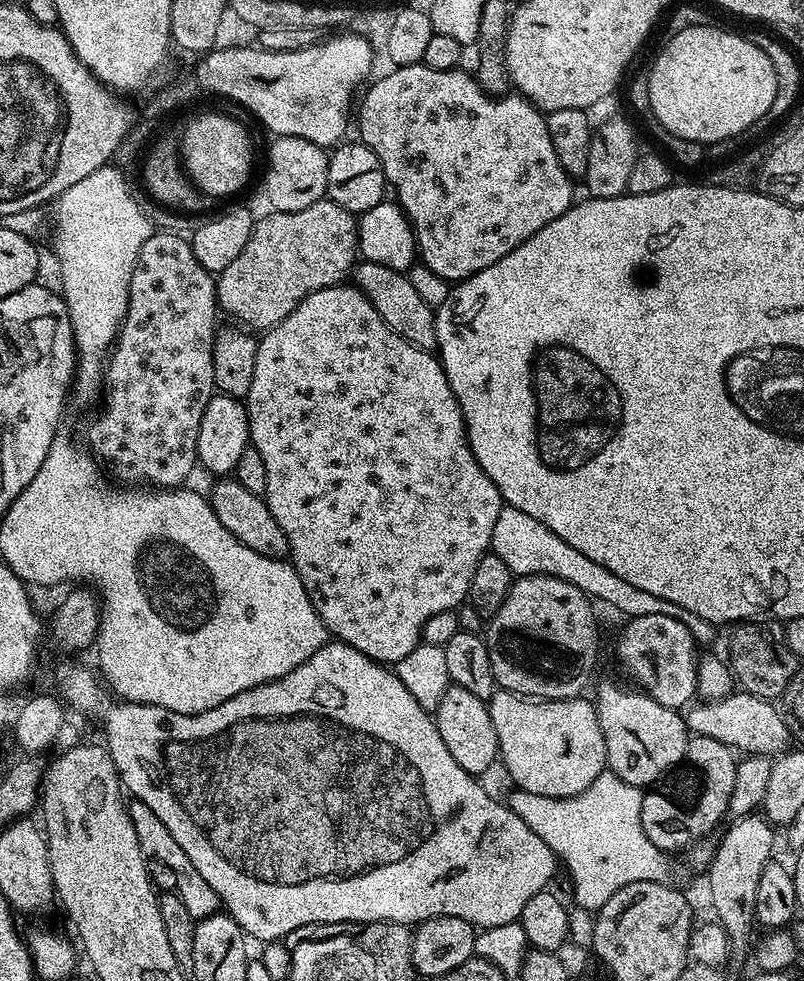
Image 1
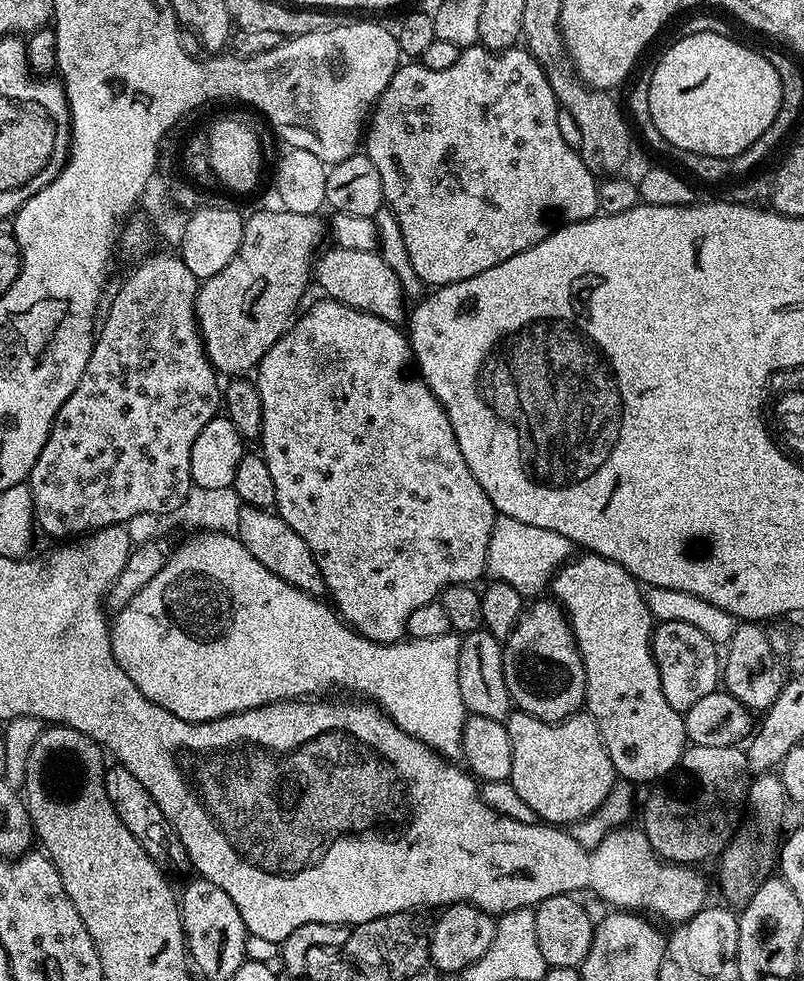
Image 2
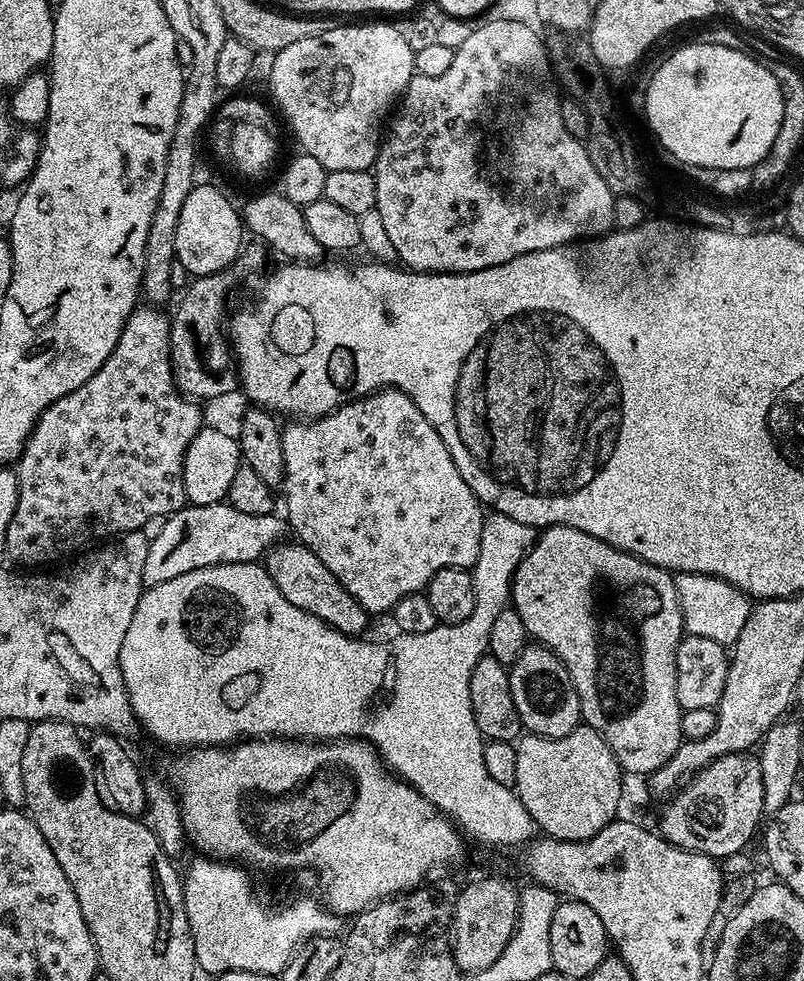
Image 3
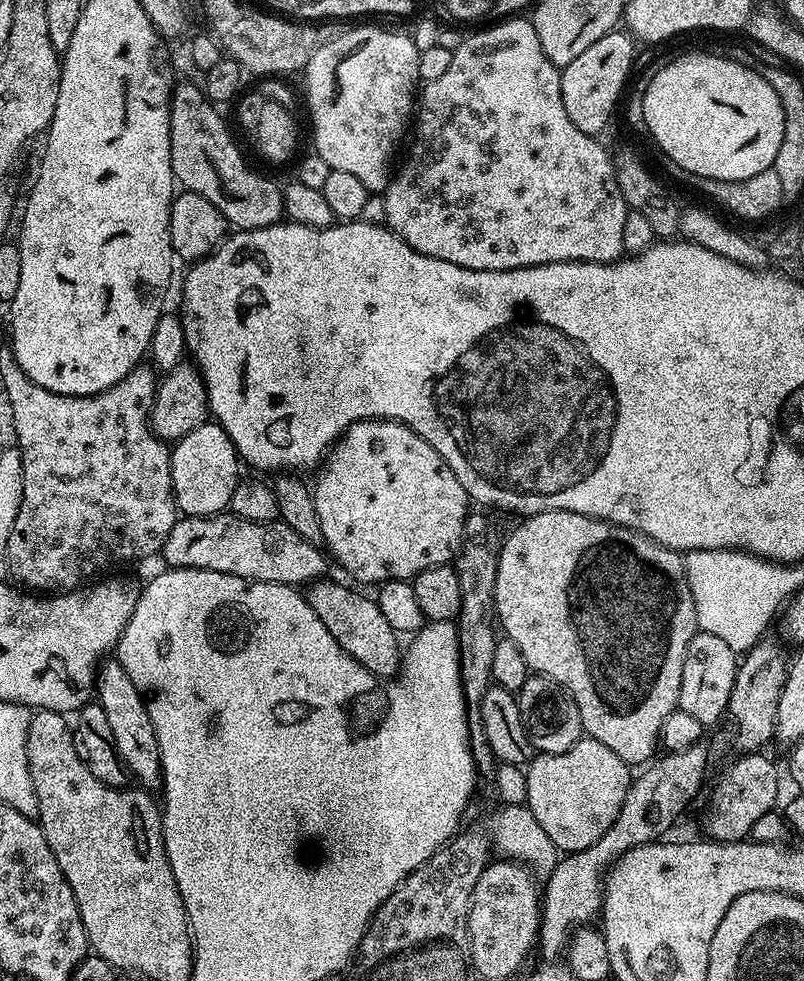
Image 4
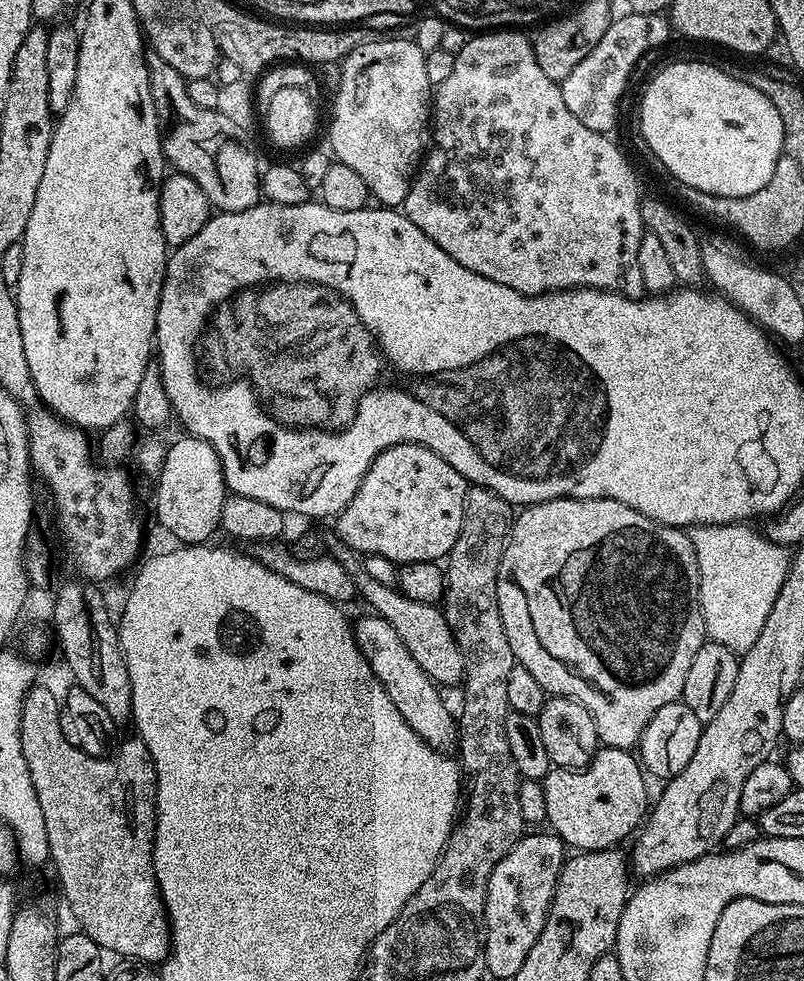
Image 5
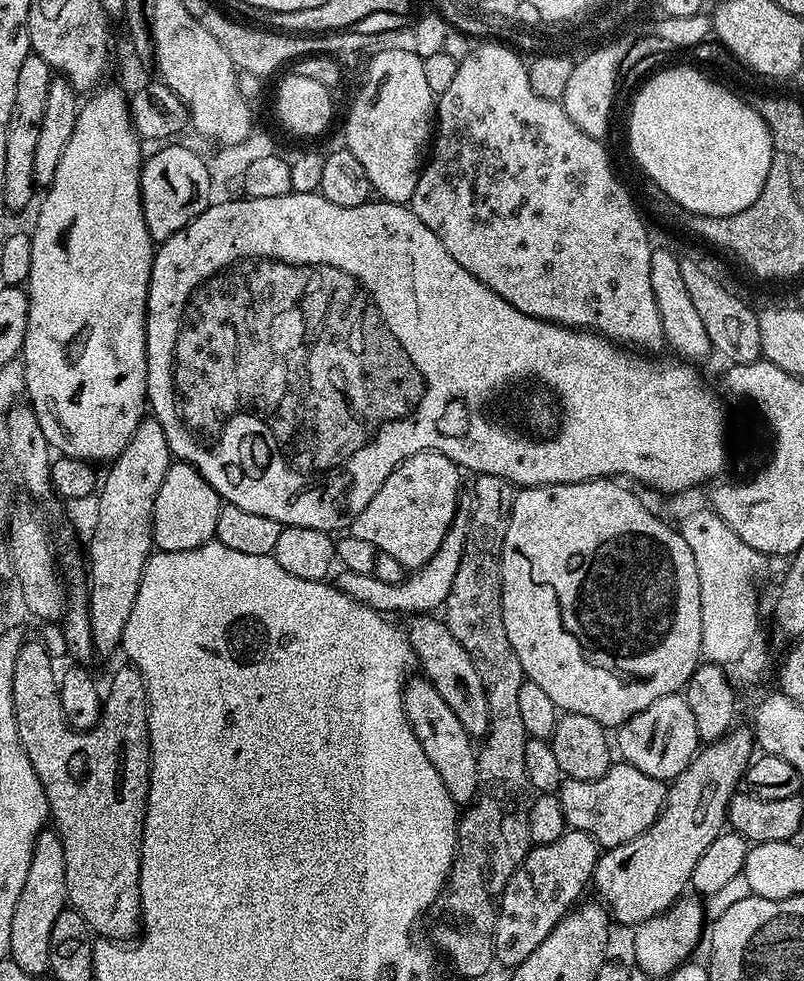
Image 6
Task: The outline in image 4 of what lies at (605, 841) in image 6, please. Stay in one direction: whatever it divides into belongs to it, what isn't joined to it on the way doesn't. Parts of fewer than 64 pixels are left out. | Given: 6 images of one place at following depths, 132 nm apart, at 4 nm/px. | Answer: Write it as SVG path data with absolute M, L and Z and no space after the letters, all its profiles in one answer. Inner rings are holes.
M581 738L562 754L542 752L533 755L526 771L526 806L534 818L538 818L542 830L546 830L550 842L564 854L594 846L594 842L614 826L634 779L633 773L628 773L631 772L630 765L625 760L618 758L610 746L602 746L602 742L591 738Z

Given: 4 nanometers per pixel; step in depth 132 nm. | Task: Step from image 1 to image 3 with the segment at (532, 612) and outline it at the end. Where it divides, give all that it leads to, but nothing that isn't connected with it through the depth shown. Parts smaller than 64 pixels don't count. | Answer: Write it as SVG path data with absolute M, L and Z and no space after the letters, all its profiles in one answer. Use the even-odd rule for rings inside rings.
M525 646L522 654L510 665L508 677L510 678L510 694L514 694L514 706L520 715L521 725L531 735L545 736L546 738L562 738L570 734L576 728L581 727L582 717L580 703L578 702L578 690L574 690L574 682L561 662L559 656L547 646Z

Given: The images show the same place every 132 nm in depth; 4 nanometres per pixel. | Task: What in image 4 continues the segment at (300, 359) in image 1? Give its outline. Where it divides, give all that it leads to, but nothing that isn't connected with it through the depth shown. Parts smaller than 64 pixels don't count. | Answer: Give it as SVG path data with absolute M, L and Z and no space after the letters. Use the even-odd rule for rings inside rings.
M360 420L356 424L351 424L344 431L343 436L332 445L322 467L316 474L316 485L313 483L310 491L314 500L314 510L318 512L318 526L322 526L323 547L327 555L333 561L336 559L354 579L361 580L364 584L372 584L371 586L379 586L387 580L411 581L412 577L422 570L455 561L460 550L460 543L464 540L464 519L468 517L470 501L462 482L458 482L454 470L450 470L450 466L446 466L438 450L434 450L434 446L430 446L430 442L426 442L414 430L399 424L396 420Z

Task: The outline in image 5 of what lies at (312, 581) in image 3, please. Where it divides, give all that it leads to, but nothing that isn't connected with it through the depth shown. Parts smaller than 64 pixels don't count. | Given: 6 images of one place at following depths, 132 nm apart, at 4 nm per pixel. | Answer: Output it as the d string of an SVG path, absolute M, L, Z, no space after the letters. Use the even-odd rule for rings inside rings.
M367 615L355 621L354 635L358 650L366 658L370 670L374 670L376 677L384 683L390 702L394 702L398 714L402 714L406 726L410 726L418 738L437 752L451 753L458 744L458 720L454 712L448 709L447 702L440 697L441 689L426 674L426 670L414 662L410 650L406 650L402 638L398 638L398 633L394 631L394 626L390 626L390 622L381 616Z

